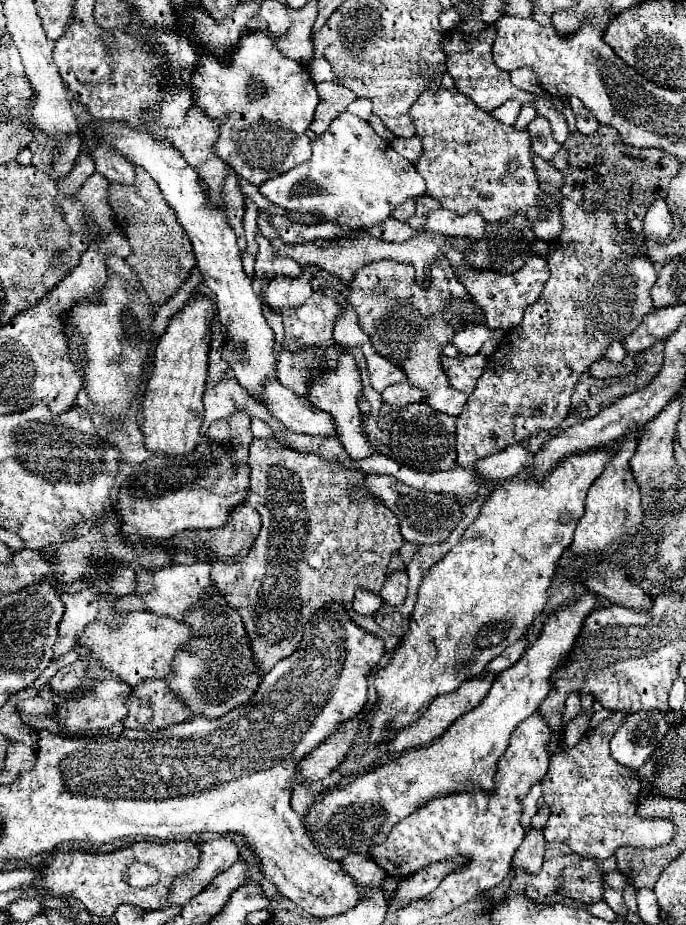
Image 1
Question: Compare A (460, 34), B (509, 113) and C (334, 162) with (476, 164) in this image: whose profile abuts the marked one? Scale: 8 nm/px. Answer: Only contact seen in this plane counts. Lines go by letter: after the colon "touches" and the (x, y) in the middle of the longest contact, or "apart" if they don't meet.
A: touches (473, 101)
B: touches (499, 121)
C: touches (422, 177)

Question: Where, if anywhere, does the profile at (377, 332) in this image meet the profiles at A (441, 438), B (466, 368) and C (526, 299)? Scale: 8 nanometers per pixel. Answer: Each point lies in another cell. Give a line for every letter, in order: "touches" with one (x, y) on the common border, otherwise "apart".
A: touches (438, 410)
B: touches (448, 379)
C: touches (457, 277)

